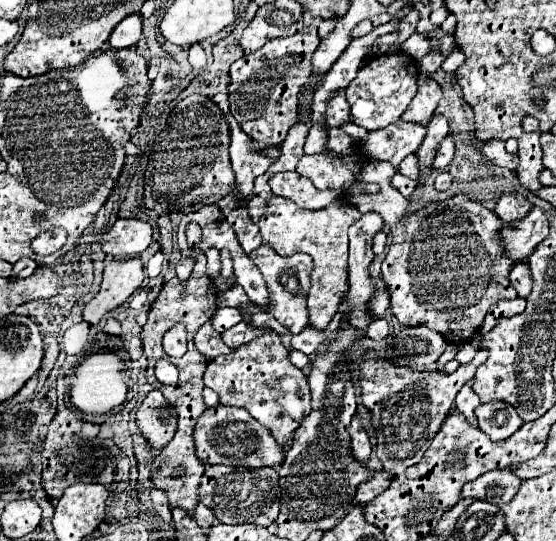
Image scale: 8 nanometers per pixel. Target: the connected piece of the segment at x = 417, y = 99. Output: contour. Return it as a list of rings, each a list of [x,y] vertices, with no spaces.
[[[419,77],[417,85],[419,85],[419,91],[413,97],[413,101],[409,103],[409,107],[405,109],[405,113],[401,115],[401,121],[427,125],[439,105],[441,87],[431,77]]]

